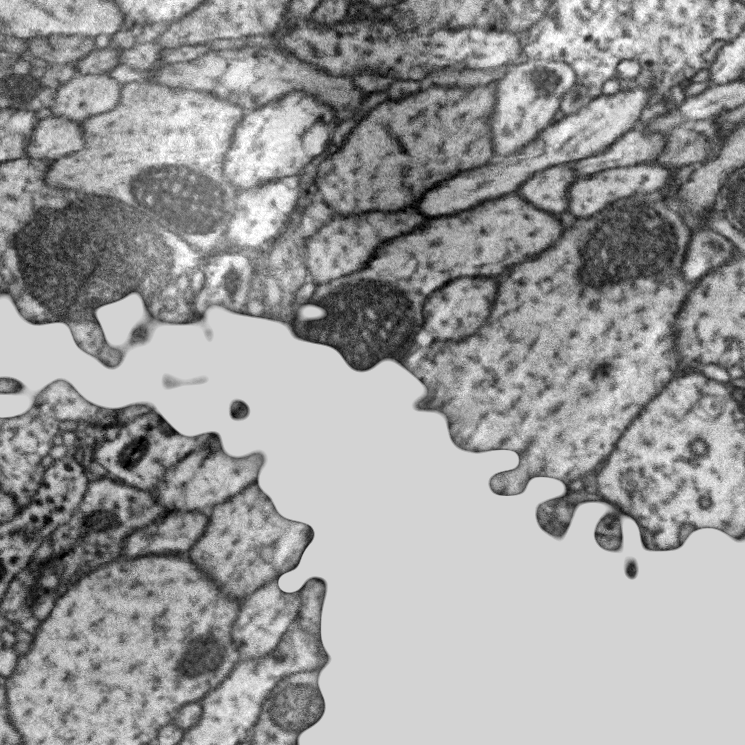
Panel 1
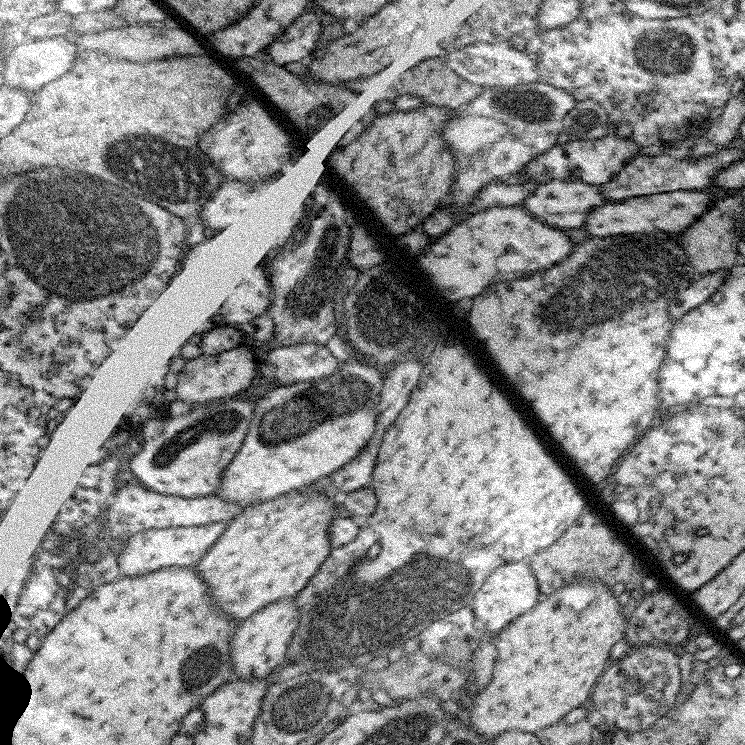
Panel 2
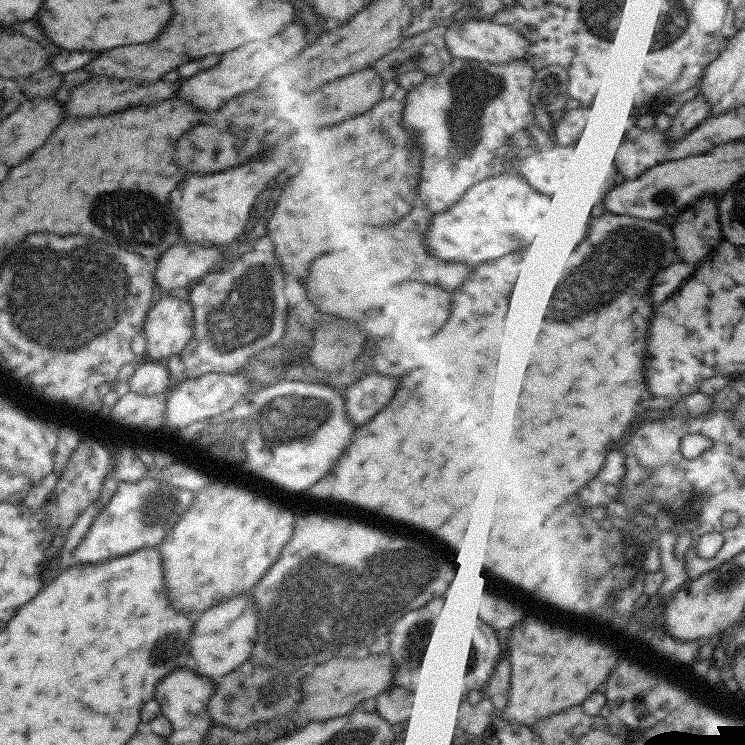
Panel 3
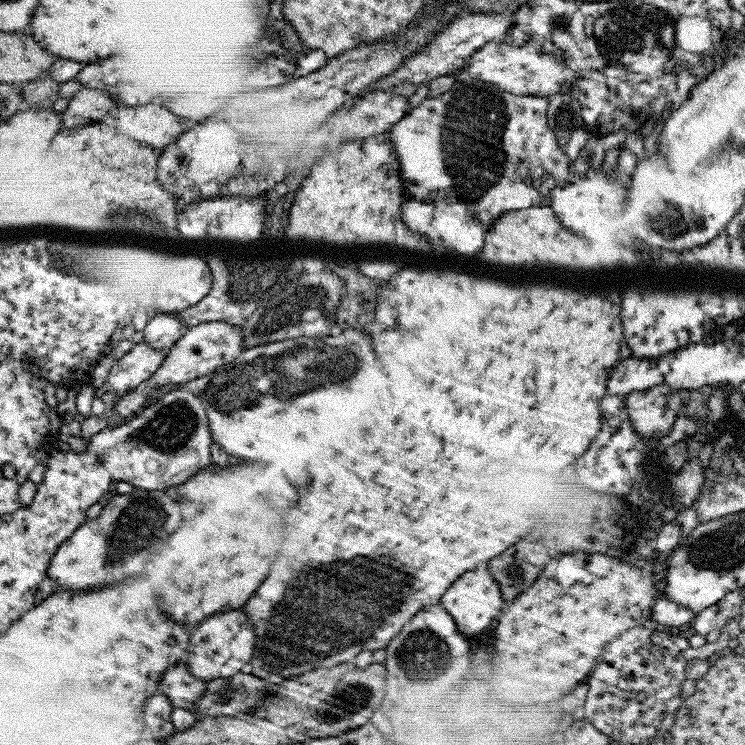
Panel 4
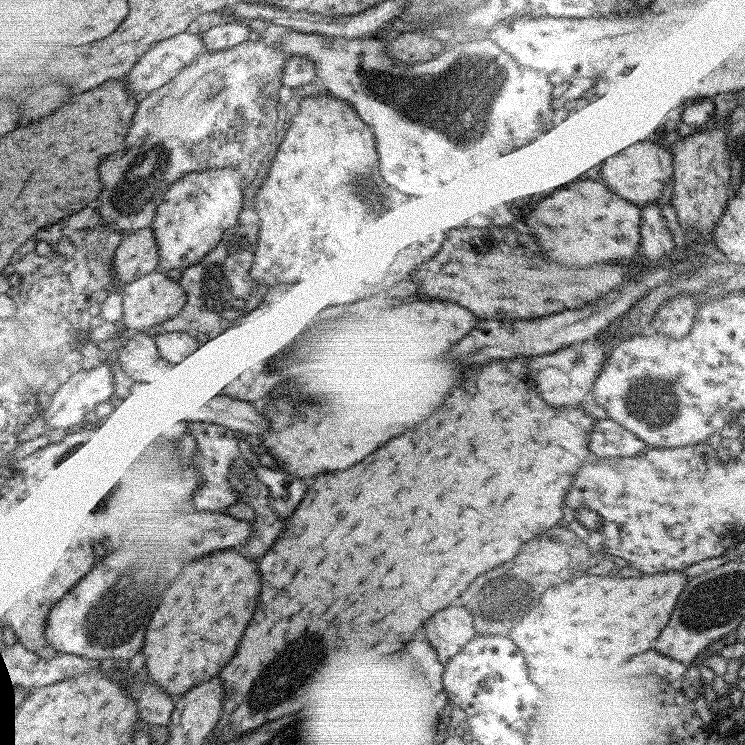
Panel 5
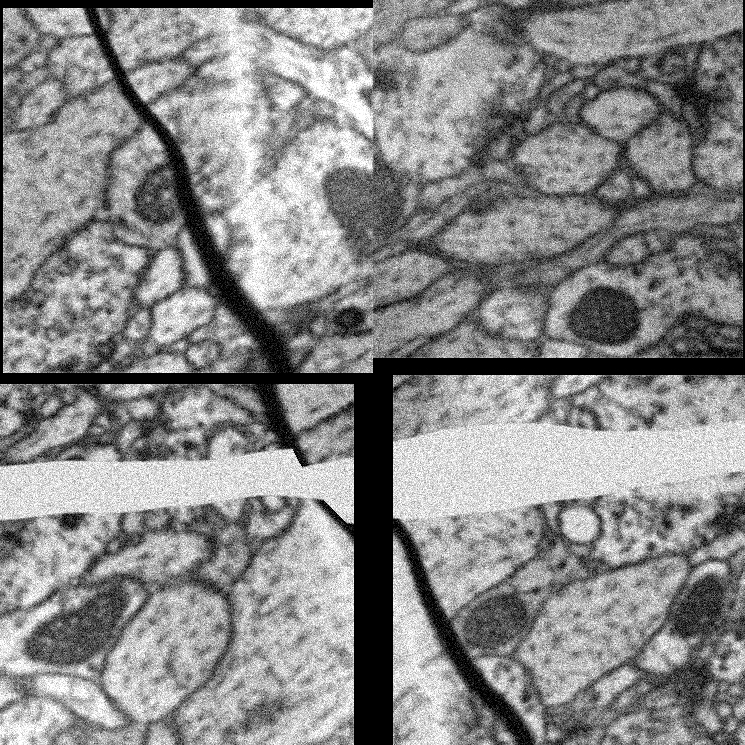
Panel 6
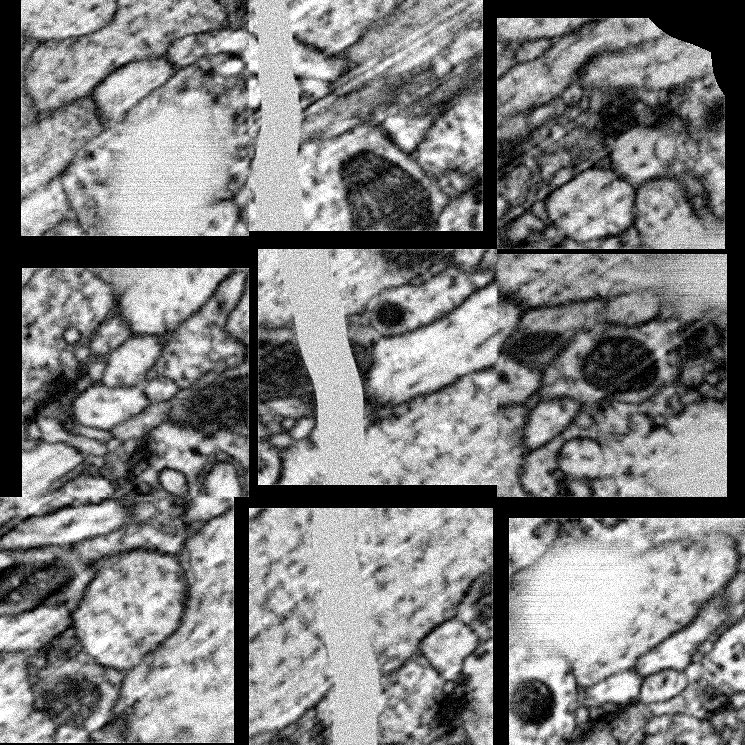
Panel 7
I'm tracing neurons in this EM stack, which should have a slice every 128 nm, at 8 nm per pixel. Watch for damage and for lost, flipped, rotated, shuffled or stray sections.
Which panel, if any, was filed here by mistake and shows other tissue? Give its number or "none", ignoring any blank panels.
none

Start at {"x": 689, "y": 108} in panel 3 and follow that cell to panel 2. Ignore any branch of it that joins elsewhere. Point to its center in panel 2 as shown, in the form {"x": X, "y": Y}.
{"x": 723, "y": 131}

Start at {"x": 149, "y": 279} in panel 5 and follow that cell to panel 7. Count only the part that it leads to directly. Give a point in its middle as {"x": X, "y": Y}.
{"x": 128, "y": 366}

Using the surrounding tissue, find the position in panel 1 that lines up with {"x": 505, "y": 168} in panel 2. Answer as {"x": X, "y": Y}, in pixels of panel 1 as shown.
{"x": 513, "y": 149}

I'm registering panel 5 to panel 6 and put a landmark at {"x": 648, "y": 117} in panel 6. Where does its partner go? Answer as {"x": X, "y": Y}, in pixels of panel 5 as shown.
{"x": 676, "y": 172}

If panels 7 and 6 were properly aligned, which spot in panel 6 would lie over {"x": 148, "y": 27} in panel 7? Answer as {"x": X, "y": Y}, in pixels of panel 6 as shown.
{"x": 127, "y": 41}

